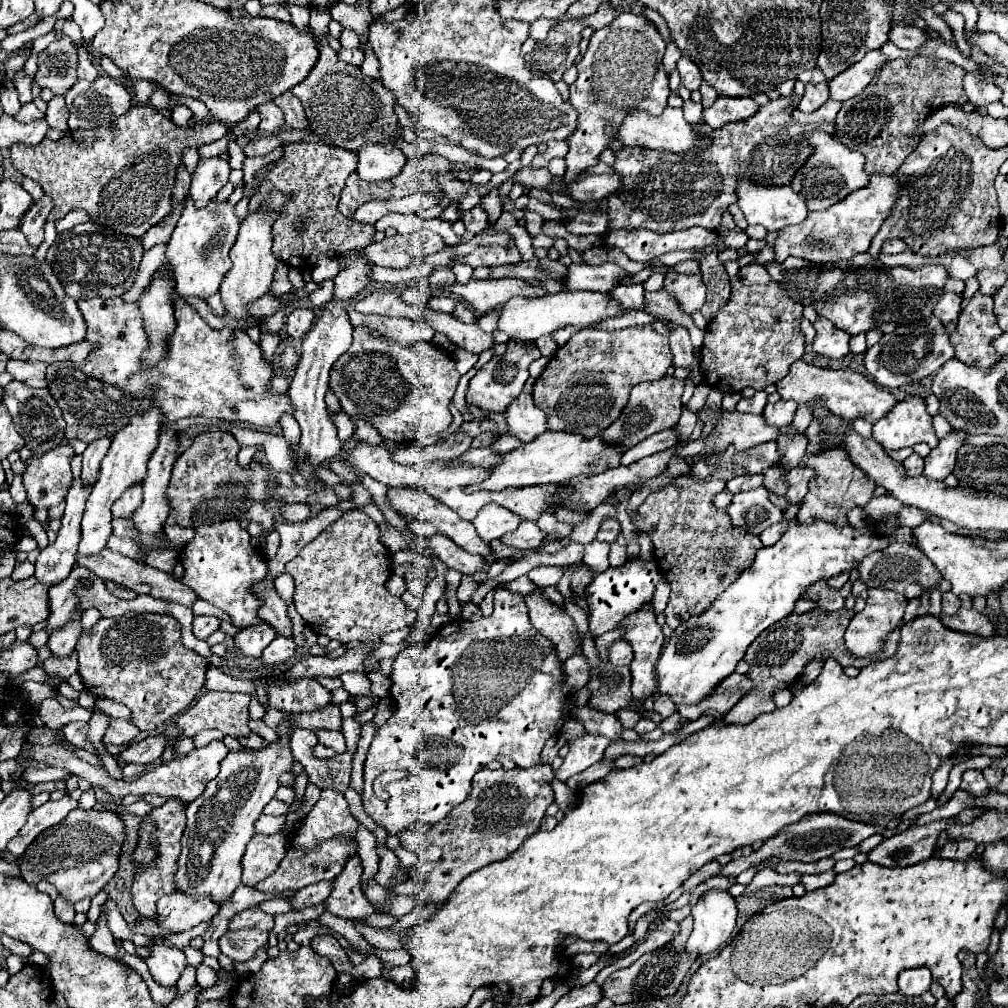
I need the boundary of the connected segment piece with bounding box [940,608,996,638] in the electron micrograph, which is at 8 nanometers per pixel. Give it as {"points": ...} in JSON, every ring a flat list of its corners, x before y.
{"points":[[962,608,956,616,944,616,942,614,940,618,946,624,946,628,956,630,956,632,976,634,976,636,982,636,982,638,988,638,988,636,996,634,992,622,982,612,976,612,974,608,970,608,970,610]]}

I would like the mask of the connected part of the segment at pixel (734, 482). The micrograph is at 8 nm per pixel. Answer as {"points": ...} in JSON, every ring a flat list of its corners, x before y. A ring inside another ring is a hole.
{"points":[[738,476,738,478,732,478,726,482,726,488,736,494,736,492,746,492,746,490,754,490,762,486,762,476]]}

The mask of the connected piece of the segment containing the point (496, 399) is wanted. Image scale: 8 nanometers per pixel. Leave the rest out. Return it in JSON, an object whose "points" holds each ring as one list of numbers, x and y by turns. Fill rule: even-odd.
{"points":[[518,340,510,342,508,344,508,350,502,358,492,358,488,364,484,364,476,374,474,378,470,380,468,384,468,392,466,392,466,404,470,406,476,406,480,410,486,410,486,412,506,412,506,408,510,406,510,402,514,398,520,396,522,388,524,388,524,382,528,380,528,366,540,358,540,350,536,346,528,346,528,344,522,344]]}

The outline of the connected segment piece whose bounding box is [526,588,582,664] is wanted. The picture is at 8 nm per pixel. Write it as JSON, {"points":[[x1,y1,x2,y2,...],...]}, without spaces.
{"points":[[536,588,532,596,526,596,526,606,530,610,532,626,554,644,561,664,576,652,580,652,582,640,574,626,574,620,562,608,550,604,542,596,540,588]]}

